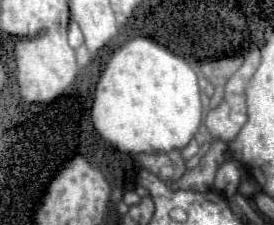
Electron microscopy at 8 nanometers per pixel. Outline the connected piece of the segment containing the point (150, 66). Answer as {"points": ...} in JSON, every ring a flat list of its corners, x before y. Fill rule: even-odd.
{"points":[[133,37,113,53,113,57,109,59,107,67,103,69,97,81,93,109,91,109,91,121,97,133,107,143,117,147,121,153,133,153,133,155,169,153,175,149,181,151,195,137,201,125,201,117,203,117,201,91,199,91,195,71,181,55,175,55,173,51,169,51,167,47,159,45,149,37]]}

